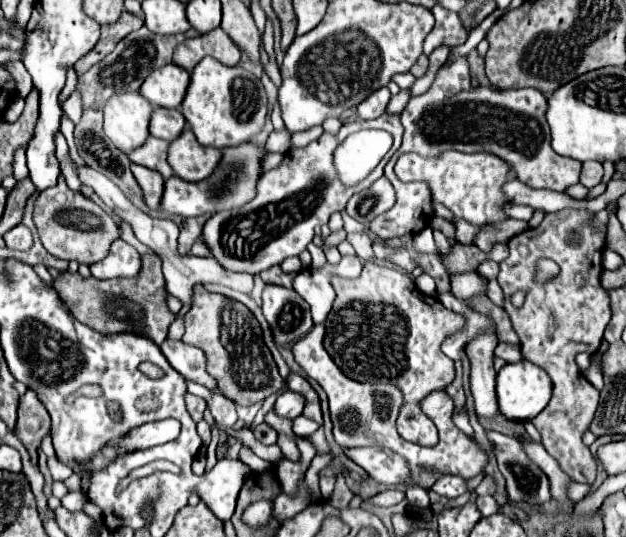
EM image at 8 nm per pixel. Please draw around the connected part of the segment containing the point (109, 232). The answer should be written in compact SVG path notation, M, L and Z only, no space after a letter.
M58 178L58 184L46 188L38 194L34 202L34 224L40 234L42 246L62 260L78 260L80 264L94 264L108 254L108 248L114 240L120 238L118 224L90 198L84 198L80 192L74 192L66 186L64 178Z

